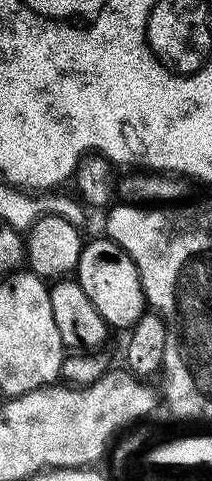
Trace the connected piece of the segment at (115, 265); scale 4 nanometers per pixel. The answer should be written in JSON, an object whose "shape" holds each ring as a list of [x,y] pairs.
{"shape":[[[98,236],[94,242],[86,241],[82,245],[75,280],[83,288],[83,292],[87,292],[87,300],[95,304],[99,316],[103,316],[103,320],[110,328],[117,329],[118,326],[122,332],[128,331],[147,312],[139,272],[131,256],[127,256],[127,252],[119,248],[119,244],[115,244],[107,237]]]}

